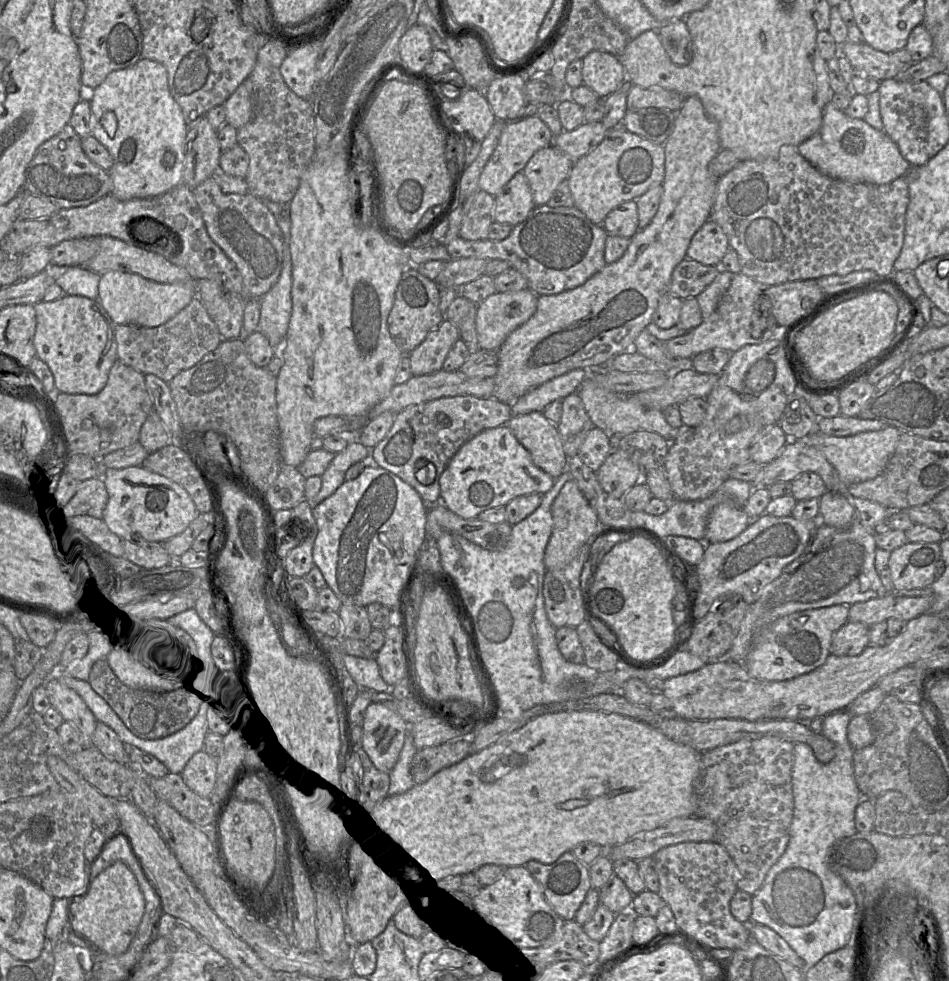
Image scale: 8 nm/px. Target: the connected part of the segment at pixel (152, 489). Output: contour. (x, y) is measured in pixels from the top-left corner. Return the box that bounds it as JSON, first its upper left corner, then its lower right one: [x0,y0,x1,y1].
[102,466,199,543]

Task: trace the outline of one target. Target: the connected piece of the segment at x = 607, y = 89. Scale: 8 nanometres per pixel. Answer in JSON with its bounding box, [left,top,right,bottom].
[581,51,628,100]

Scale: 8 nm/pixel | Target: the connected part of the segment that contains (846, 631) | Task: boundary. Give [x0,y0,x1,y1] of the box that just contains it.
[830,621,870,656]

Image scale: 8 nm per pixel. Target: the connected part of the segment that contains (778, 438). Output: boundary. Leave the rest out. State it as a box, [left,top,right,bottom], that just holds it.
[750,424,790,465]

